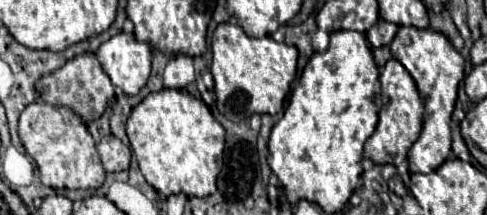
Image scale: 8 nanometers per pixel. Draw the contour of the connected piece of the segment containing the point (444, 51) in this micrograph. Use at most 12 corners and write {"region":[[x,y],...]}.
{"region":[[399,27],[391,53],[425,105],[413,173],[451,153],[464,59],[443,33]]}

